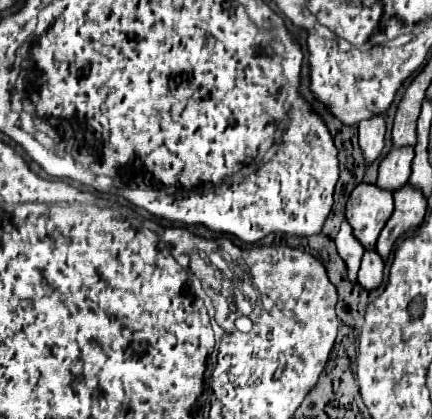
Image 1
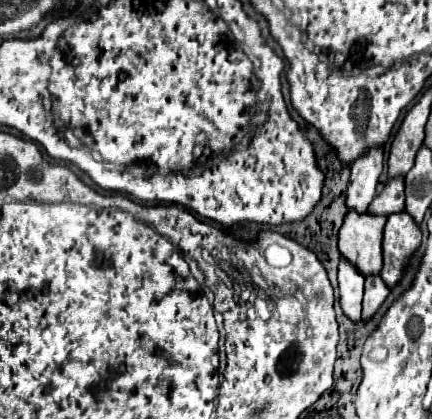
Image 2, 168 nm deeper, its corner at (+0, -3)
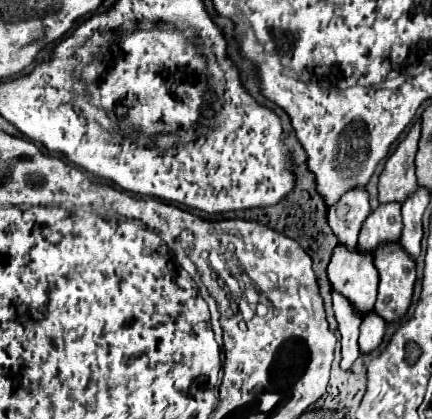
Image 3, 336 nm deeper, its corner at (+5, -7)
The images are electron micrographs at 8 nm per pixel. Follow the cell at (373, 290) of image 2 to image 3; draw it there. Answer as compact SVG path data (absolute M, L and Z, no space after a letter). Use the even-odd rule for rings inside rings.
M372 310L366 312L360 324L360 352L372 352L374 348L378 348L384 336L384 328L386 328L386 322L382 320L382 316L374 314Z

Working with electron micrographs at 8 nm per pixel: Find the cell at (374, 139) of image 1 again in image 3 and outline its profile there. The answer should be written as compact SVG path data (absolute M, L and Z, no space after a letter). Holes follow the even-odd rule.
M350 188L350 192L344 192L338 204L334 204L334 208L328 210L328 224L338 236L340 244L354 248L358 242L360 226L368 214L370 204L366 188Z

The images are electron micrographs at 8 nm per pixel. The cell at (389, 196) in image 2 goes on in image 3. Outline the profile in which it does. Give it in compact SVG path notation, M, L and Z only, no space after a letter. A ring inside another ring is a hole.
M380 204L370 212L362 224L358 246L366 252L374 252L380 242L396 242L402 232L400 204Z

